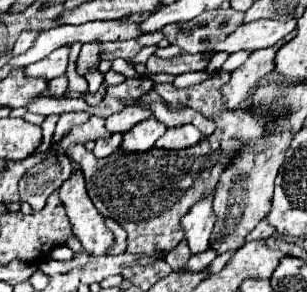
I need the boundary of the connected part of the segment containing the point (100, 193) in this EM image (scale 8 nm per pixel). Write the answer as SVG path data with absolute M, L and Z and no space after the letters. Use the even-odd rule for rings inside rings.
M215 76L183 90L175 88L173 84L153 86L153 90L163 100L171 104L187 104L217 124L215 132L195 146L185 150L151 148L147 152L117 150L101 160L95 160L95 154L87 150L85 156L77 162L85 176L89 198L93 200L99 214L117 220L127 230L127 252L149 256L151 252L173 250L183 240L181 216L185 216L199 198L213 194L223 168L229 164L229 158L245 144L265 142L263 132L271 128L271 122L267 122L265 116L253 116L245 110L225 108L221 94L223 82L225 76Z

